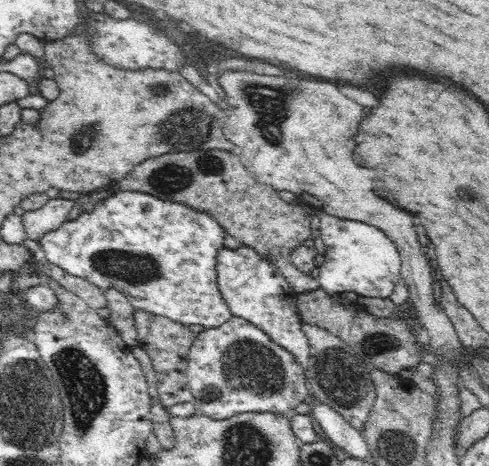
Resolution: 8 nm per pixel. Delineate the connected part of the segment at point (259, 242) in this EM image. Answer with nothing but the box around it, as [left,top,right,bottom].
[111,150,318,294]

